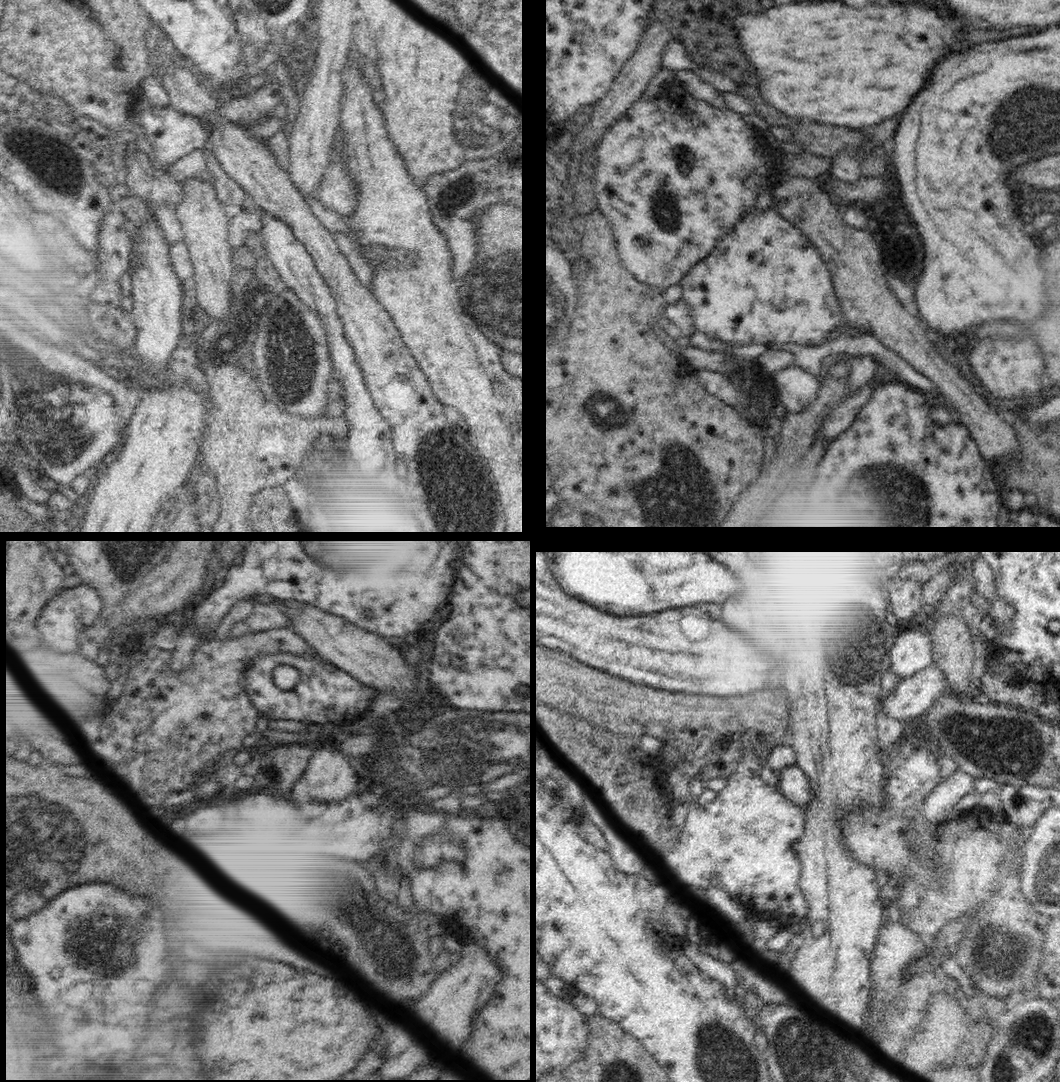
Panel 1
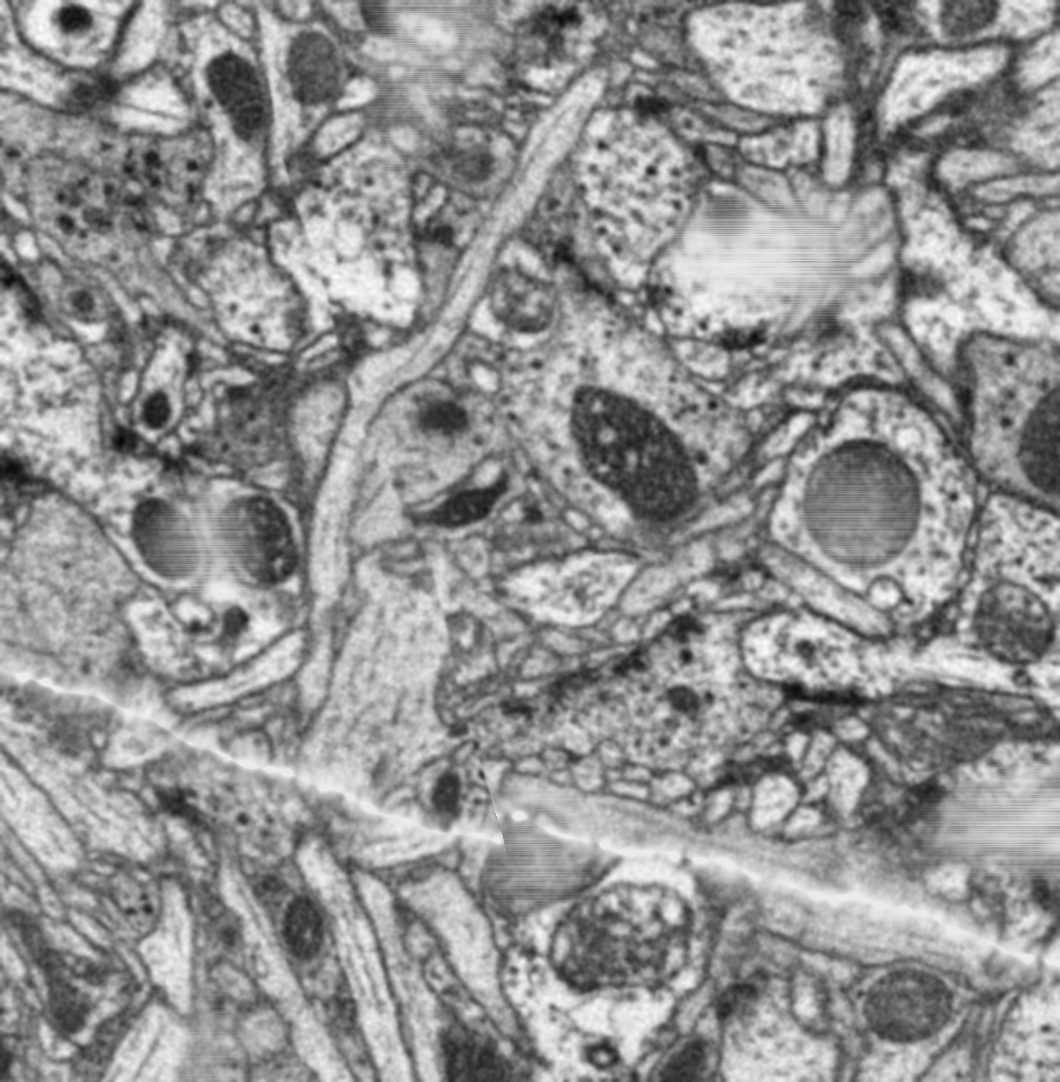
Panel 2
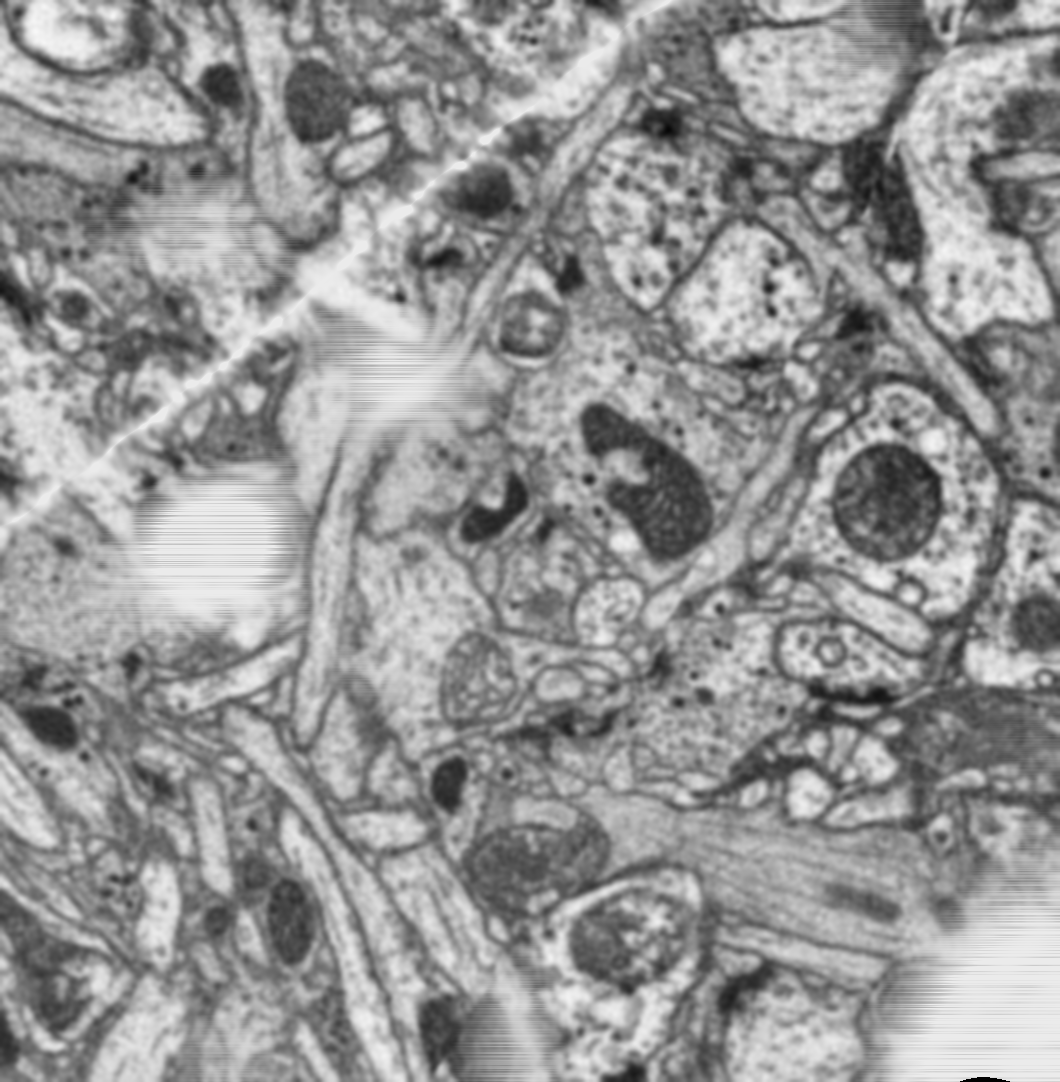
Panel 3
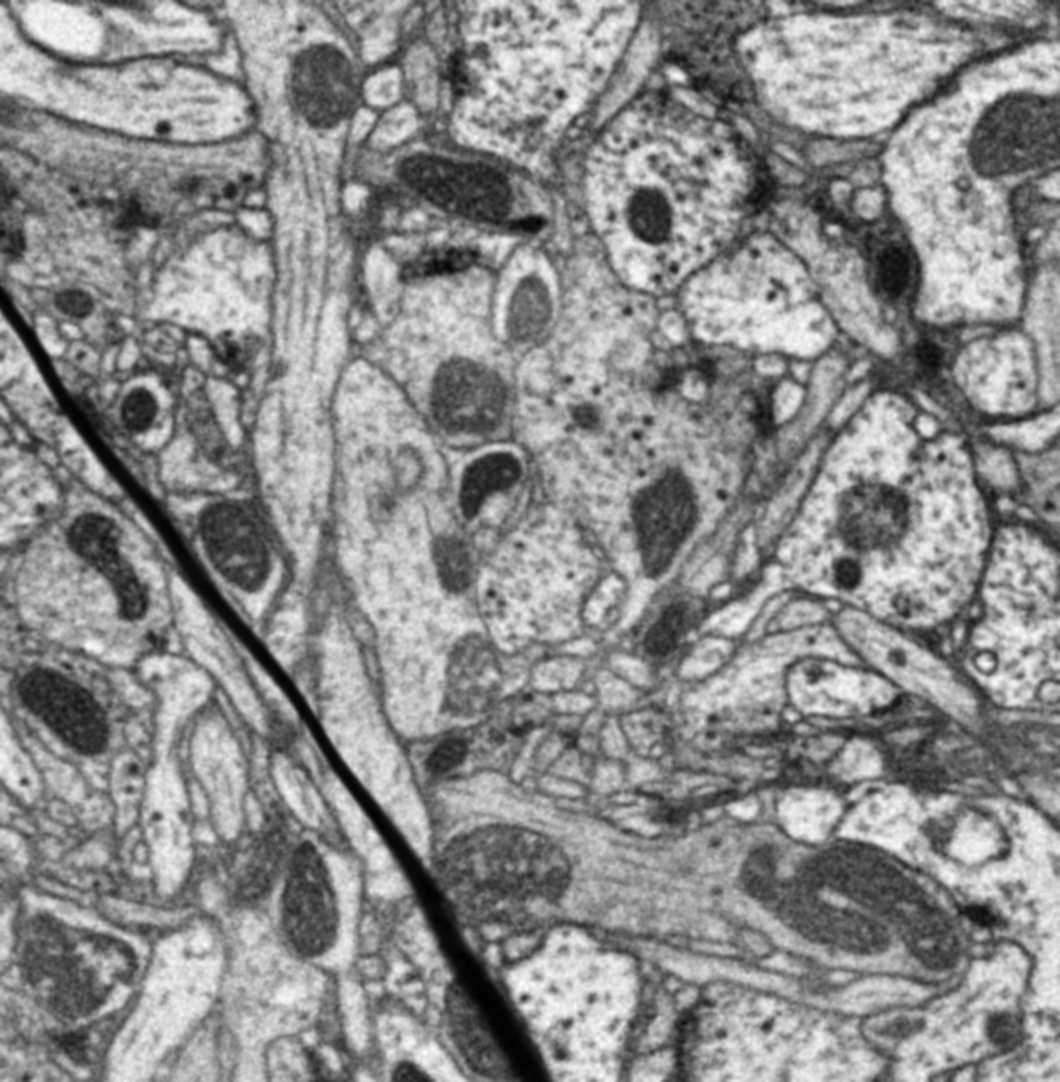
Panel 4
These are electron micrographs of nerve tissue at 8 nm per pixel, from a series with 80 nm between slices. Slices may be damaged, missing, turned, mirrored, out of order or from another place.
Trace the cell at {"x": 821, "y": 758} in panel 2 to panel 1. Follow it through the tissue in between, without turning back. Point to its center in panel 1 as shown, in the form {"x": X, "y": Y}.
{"x": 291, "y": 762}

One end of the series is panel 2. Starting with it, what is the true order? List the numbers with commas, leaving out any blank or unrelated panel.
2, 3, 1, 4

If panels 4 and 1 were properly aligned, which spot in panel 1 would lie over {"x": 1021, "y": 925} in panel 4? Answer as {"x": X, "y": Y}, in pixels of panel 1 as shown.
{"x": 485, "y": 938}

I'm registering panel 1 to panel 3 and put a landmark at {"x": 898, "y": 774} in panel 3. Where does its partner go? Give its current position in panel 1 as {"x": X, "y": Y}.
{"x": 349, "y": 802}

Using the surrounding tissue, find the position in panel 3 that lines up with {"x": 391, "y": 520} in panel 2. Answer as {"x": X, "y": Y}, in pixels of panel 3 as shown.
{"x": 394, "y": 516}

